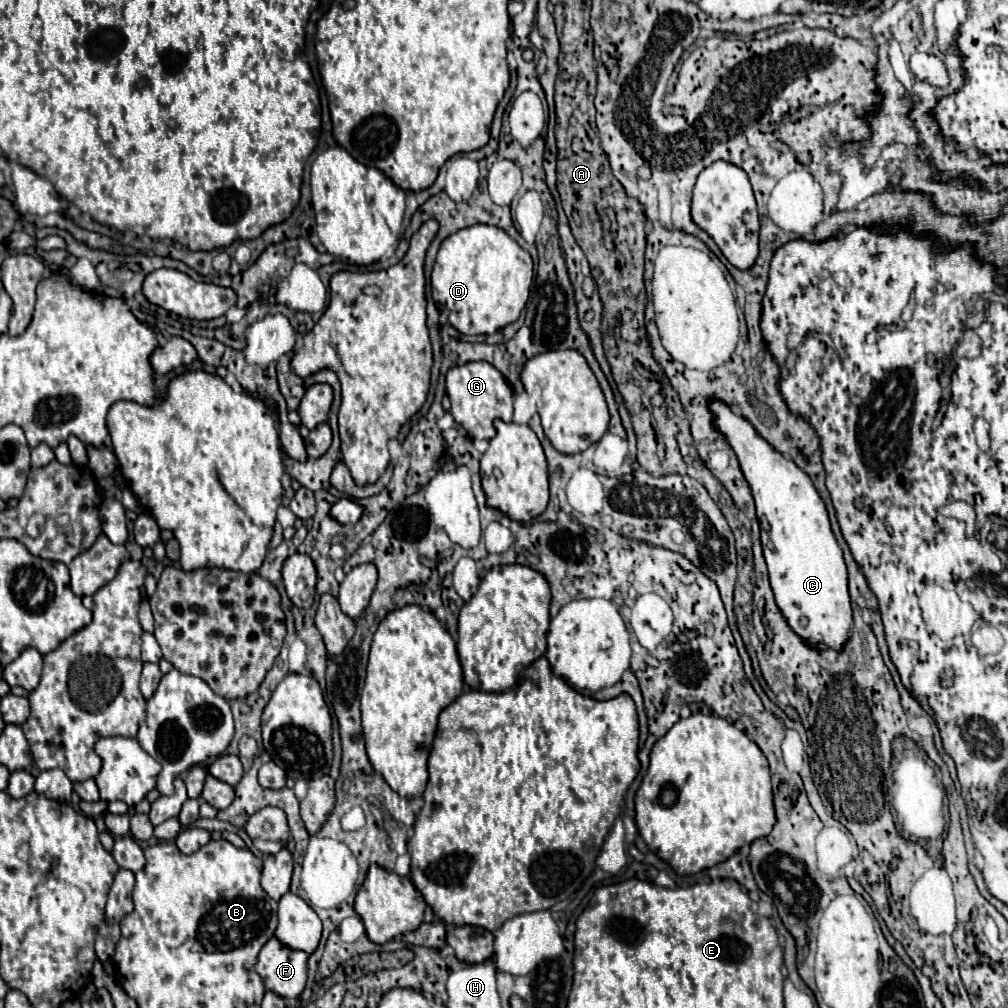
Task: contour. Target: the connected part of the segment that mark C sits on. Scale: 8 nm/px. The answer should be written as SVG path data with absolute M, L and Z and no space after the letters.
M712 401L710 411L714 413L714 423L720 433L728 439L732 449L738 455L742 473L746 481L750 483L754 501L756 501L756 513L760 521L766 521L770 529L762 529L762 547L764 557L768 563L770 573L770 585L776 595L776 605L788 619L788 625L812 647L818 647L820 651L832 649L840 651L842 645L848 641L848 631L852 623L852 607L850 607L850 595L848 595L848 575L846 575L846 563L842 557L842 549L836 543L836 537L830 529L828 511L824 507L824 501L820 499L818 491L812 487L810 477L790 459L786 459L782 453L778 453L770 443L766 443L754 427L738 413L734 413L728 405L722 401Z

